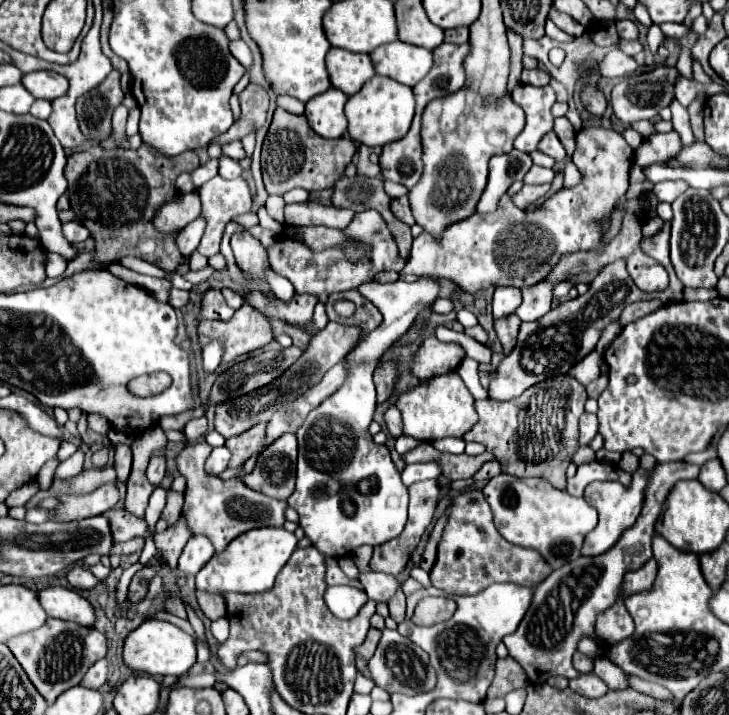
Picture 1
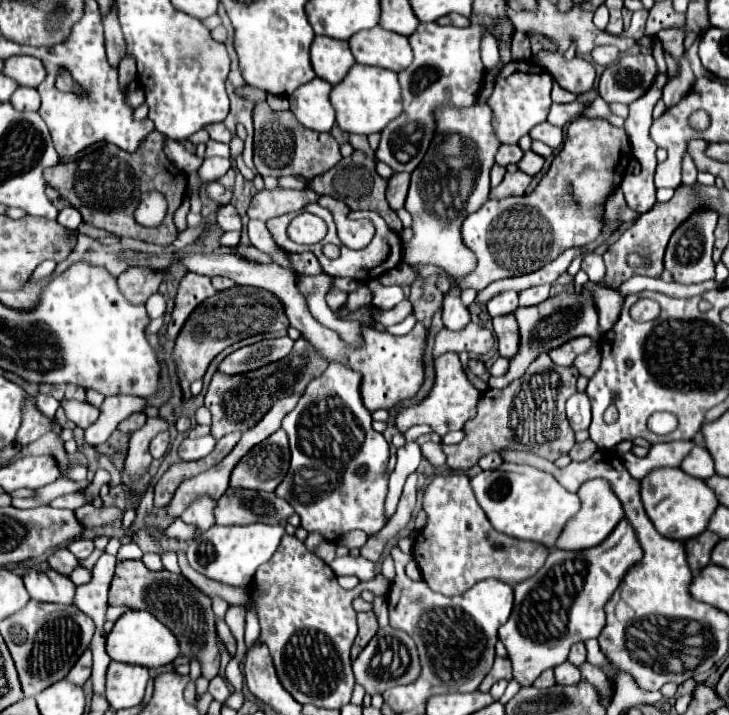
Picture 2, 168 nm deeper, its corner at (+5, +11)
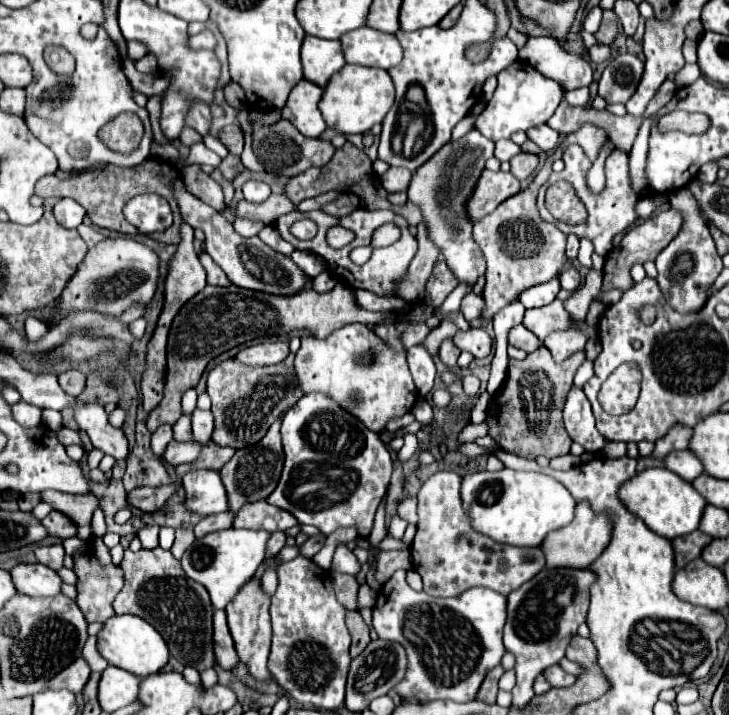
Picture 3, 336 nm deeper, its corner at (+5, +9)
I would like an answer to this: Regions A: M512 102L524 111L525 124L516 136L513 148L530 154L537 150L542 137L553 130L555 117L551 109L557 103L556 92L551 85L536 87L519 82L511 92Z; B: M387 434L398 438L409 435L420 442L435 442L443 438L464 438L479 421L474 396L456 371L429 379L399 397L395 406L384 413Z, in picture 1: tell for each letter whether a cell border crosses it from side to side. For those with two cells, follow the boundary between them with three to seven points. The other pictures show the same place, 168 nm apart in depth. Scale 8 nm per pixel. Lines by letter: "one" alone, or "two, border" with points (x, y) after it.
A: one
B: two, border (395, 405), (401, 416), (403, 433)

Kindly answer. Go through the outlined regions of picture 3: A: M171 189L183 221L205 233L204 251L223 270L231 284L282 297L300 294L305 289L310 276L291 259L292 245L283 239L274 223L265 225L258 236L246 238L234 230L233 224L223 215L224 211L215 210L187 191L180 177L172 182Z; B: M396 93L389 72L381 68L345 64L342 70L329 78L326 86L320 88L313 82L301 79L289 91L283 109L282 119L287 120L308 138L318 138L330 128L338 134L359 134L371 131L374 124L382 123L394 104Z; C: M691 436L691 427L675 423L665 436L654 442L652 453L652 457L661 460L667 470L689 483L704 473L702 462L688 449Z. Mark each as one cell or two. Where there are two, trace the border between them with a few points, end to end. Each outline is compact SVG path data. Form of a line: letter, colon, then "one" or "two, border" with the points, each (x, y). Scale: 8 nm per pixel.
A: two, border (257, 237), (260, 237), (275, 250), (289, 255)
B: two, border (323, 88), (317, 102), (317, 107), (328, 127)
C: two, border (687, 449), (673, 449), (663, 460)

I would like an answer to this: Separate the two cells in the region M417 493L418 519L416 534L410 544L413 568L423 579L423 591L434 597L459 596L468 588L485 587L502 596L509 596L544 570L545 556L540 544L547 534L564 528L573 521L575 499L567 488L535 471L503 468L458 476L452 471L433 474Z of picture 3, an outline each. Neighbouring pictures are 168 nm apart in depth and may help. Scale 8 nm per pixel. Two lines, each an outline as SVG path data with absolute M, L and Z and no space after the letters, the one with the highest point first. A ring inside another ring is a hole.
M503 468L498 471L479 471L467 474L461 478L459 494L464 514L468 516L471 528L484 537L495 542L518 547L540 547L547 534L564 528L573 521L576 507L575 499L567 488L547 476L535 471L518 471Z
M452 471L437 472L418 491L417 533L408 548L413 568L423 579L423 591L430 596L459 596L473 587L485 587L509 596L544 570L545 556L541 547L501 544L476 533L463 511L459 494L461 478Z

